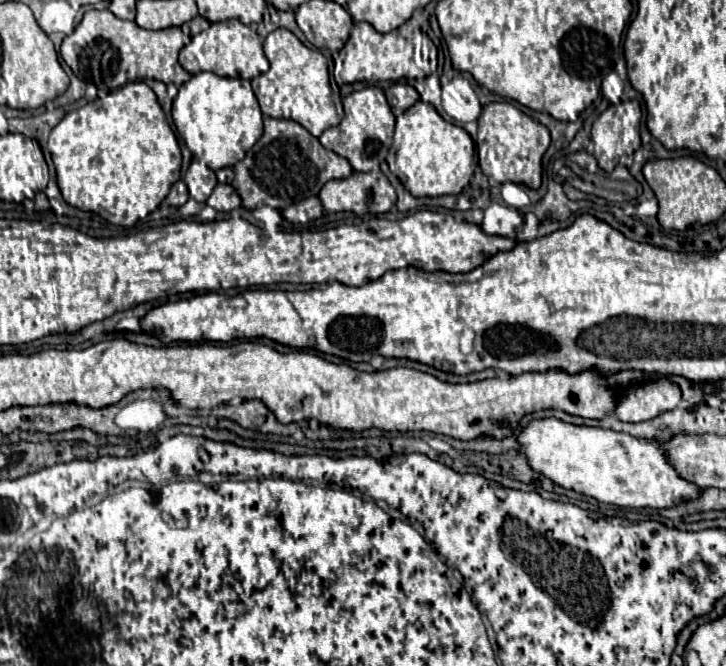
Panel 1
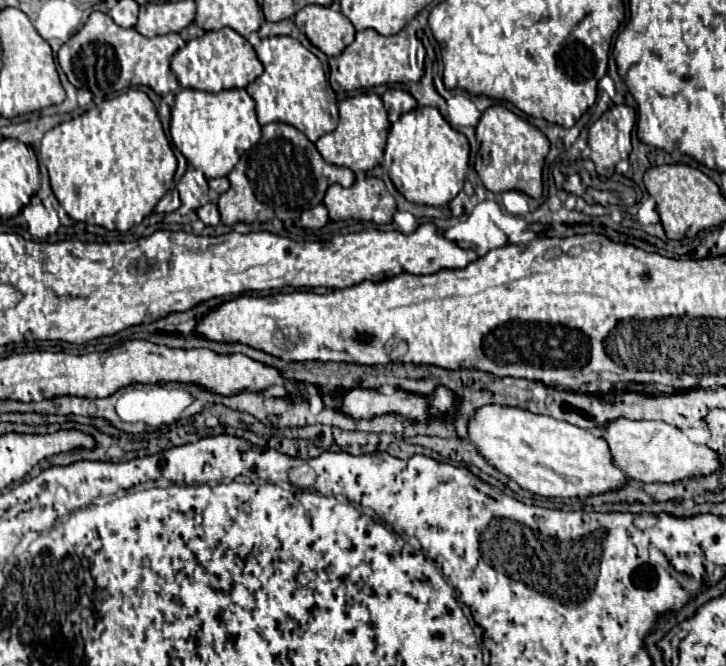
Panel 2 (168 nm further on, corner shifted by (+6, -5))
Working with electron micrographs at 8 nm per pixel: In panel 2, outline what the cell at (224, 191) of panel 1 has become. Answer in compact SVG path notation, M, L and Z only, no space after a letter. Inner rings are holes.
M213 203L199 207L197 215L205 225L217 225L219 223L219 211L217 211L217 205L213 205Z

